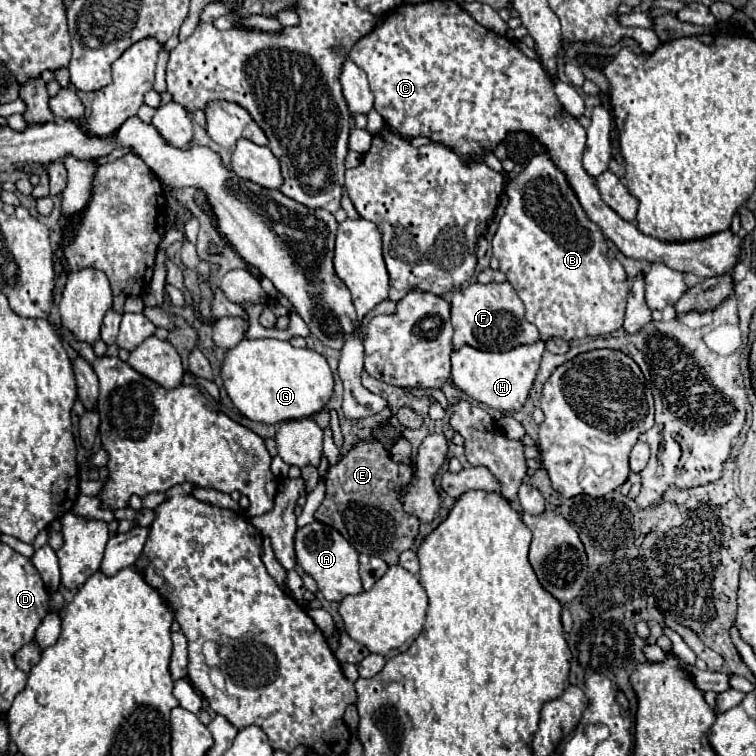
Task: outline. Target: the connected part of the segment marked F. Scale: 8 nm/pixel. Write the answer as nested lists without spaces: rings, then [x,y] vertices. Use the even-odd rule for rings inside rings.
[[[473,283],[465,289],[455,291],[451,299],[451,323],[455,329],[453,349],[471,345],[481,351],[507,351],[515,345],[539,341],[539,331],[535,325],[525,321],[525,309],[515,289],[505,283]]]

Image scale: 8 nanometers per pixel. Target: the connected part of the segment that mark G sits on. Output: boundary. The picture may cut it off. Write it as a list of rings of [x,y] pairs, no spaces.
[[[243,339],[223,357],[221,379],[233,405],[251,421],[283,423],[311,417],[333,395],[333,375],[317,351],[297,349],[279,339]]]

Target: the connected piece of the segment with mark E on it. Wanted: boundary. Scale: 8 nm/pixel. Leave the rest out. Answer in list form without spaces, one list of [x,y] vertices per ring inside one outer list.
[[[359,439],[349,453],[329,469],[325,501],[315,511],[315,521],[337,529],[359,553],[375,555],[397,565],[399,555],[413,545],[419,519],[403,511],[401,493],[411,485],[413,471],[395,463],[379,441]]]

